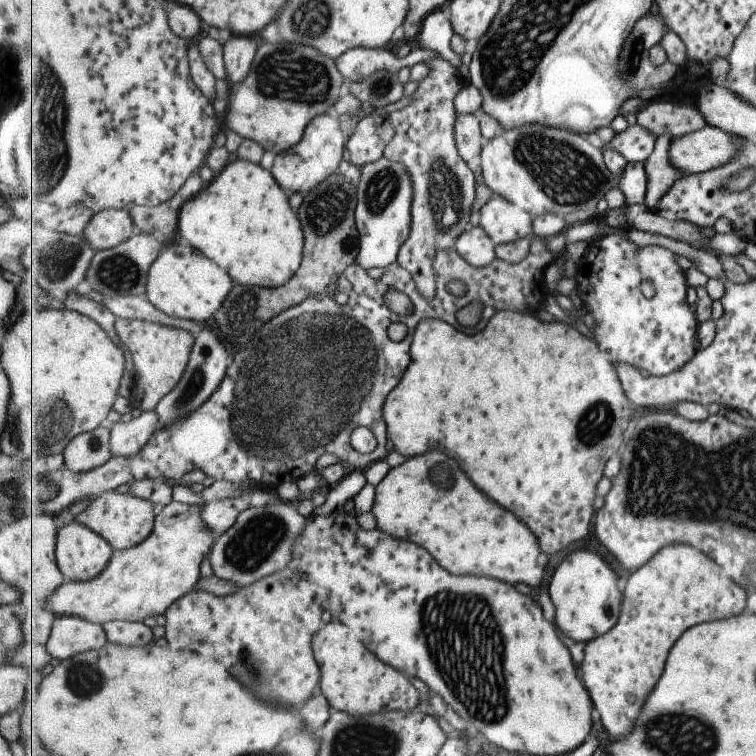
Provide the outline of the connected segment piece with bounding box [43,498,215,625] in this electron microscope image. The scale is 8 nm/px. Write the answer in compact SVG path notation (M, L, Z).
M203 498L195 504L171 501L168 505L160 507L153 532L147 540L133 548L114 551L108 568L92 581L67 580L43 608L53 611L55 616L71 615L100 625L117 619L142 623L151 616L154 618L165 616L181 597L198 588L198 583L202 580L201 564L203 564L203 560L209 560L213 546L215 546L213 537L211 537L213 529L202 515L207 505L208 499Z

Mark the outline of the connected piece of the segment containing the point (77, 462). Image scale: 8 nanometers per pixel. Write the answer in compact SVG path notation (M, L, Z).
M98 426L95 430L78 434L63 452L66 467L76 473L88 473L114 457L111 430Z

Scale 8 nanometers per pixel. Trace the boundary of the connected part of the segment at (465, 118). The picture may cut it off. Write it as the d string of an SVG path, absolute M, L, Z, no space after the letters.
M459 115L456 122L457 148L469 166L475 166L481 161L484 147L481 124L475 115Z

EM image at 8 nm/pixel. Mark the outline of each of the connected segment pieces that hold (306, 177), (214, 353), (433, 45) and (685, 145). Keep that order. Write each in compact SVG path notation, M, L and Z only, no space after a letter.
M326 113L322 114L313 119L305 129L304 138L298 145L276 156L271 170L273 176L277 178L278 183L281 182L281 186L285 186L286 193L301 192L305 196L307 195L305 192L311 192L311 189L315 189L317 185L338 172L343 159L347 159L348 139L341 118L329 116Z
M206 329L196 336L196 341L192 350L192 356L188 362L188 368L180 384L157 405L157 414L160 414L160 428L170 425L173 421L185 418L194 410L197 410L205 401L212 397L218 386L224 381L229 368L229 352L219 340L217 332Z
M447 8L432 12L425 20L418 34L420 49L429 48L441 55L441 59L451 62L454 68L460 66L460 55L451 50L451 38L455 36L450 13Z
M707 126L672 142L672 165L686 174L704 173L728 165L744 148L745 138L729 131Z

